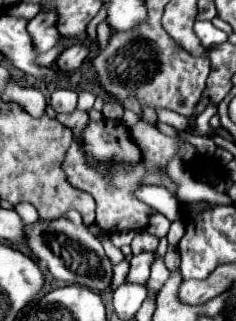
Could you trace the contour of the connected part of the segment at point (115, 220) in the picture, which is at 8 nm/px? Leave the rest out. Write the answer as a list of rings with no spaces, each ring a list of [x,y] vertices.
[[[78,111],[76,113],[68,113],[68,115],[56,115],[56,119],[70,127],[72,133],[74,133],[74,141],[68,149],[68,155],[66,155],[66,161],[64,161],[64,171],[68,175],[68,181],[90,193],[96,201],[96,225],[106,231],[106,233],[116,233],[116,231],[140,231],[148,225],[148,217],[154,213],[152,207],[148,207],[146,203],[138,201],[134,191],[142,187],[142,177],[144,177],[144,165],[142,163],[132,163],[132,165],[96,165],[96,167],[90,167],[88,165],[88,157],[86,157],[86,151],[82,147],[82,131],[86,129],[86,125],[90,123],[90,117],[88,113],[84,111]]]

